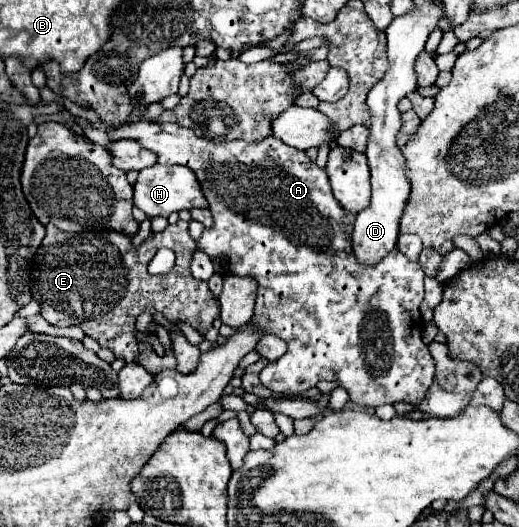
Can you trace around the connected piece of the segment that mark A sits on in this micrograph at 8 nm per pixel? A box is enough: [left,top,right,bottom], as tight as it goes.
[105,121,433,407]

